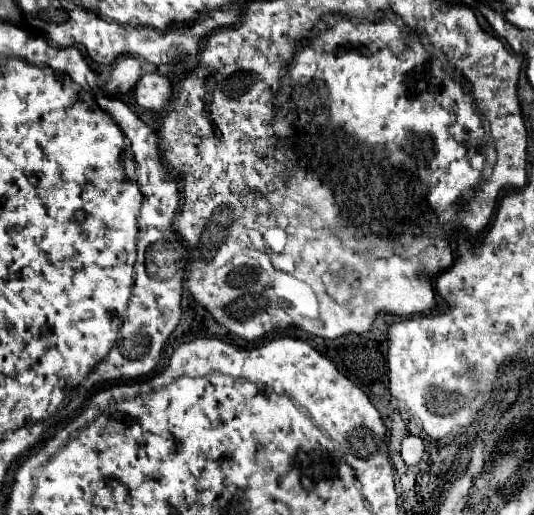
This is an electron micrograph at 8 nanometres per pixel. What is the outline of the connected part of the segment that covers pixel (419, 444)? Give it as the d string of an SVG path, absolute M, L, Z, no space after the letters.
M407 435L401 443L401 457L407 465L417 465L423 457L423 441L421 437L415 435Z

